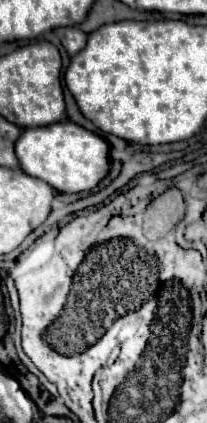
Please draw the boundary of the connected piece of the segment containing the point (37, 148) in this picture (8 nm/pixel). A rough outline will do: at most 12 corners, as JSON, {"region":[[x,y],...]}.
{"region":[[70,120],[26,128],[16,156],[58,192],[110,170],[108,142]]}

